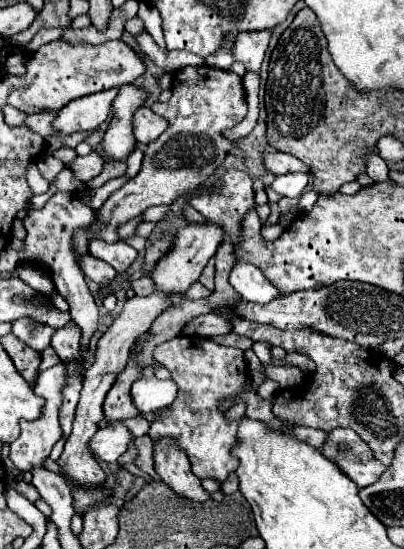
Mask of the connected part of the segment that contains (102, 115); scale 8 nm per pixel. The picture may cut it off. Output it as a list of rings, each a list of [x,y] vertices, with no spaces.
[[[104,90],[68,102],[62,110],[58,110],[58,116],[52,122],[56,134],[70,136],[74,132],[88,132],[100,128],[108,118],[110,104],[116,94],[118,90]]]

